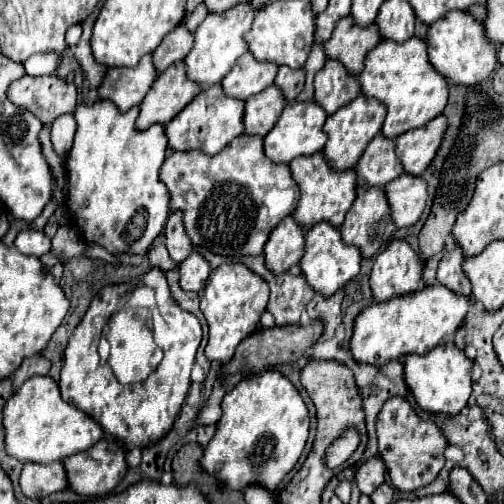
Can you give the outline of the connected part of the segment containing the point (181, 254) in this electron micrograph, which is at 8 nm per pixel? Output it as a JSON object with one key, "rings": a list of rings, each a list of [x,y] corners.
{"rings":[[[170,213],[168,221],[166,221],[166,229],[164,229],[164,237],[166,237],[166,249],[172,257],[174,263],[182,263],[190,253],[192,253],[192,243],[184,231],[180,213]]]}

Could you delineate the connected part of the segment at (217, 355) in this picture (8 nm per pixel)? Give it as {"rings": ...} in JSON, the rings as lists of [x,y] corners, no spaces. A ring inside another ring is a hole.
{"rings":[[[226,263],[210,273],[206,287],[198,295],[200,311],[204,313],[210,327],[206,357],[224,365],[232,359],[238,343],[258,329],[258,321],[268,303],[268,285],[264,283],[264,279],[252,275],[252,271],[248,271],[248,267],[244,267],[242,263]]]}

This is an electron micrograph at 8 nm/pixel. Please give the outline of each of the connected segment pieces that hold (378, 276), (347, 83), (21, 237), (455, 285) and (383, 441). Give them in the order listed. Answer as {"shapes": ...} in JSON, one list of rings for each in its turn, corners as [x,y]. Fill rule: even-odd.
{"shapes":[[[[392,241],[376,259],[370,285],[376,301],[390,301],[424,287],[422,259],[406,241]]],[[[328,59],[322,71],[314,77],[314,101],[328,113],[336,113],[340,107],[360,95],[360,85],[340,63]]],[[[22,229],[14,241],[16,249],[20,253],[26,253],[26,255],[34,255],[34,257],[40,257],[40,255],[46,254],[46,243],[50,237],[46,237],[44,231],[38,231],[38,229]]],[[[454,247],[452,251],[448,251],[444,255],[444,259],[440,261],[438,267],[438,283],[448,287],[452,293],[462,295],[462,297],[470,297],[472,289],[470,289],[470,281],[462,271],[462,263],[464,263],[464,255],[460,251],[460,247]]],[[[390,397],[382,411],[378,413],[376,421],[378,431],[378,445],[380,445],[380,457],[384,459],[392,485],[400,491],[414,491],[418,487],[424,487],[436,479],[440,469],[444,467],[444,449],[448,441],[444,441],[442,431],[432,421],[420,419],[410,403],[402,397]]]]}

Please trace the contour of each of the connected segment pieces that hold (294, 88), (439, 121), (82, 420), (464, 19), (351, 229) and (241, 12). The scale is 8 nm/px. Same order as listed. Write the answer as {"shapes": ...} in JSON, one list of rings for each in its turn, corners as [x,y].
{"shapes":[[[[280,67],[274,85],[282,91],[284,99],[292,103],[298,97],[298,93],[304,89],[304,71],[302,69],[292,71],[290,67]]],[[[444,115],[396,137],[396,157],[408,175],[420,175],[434,159],[446,131]]],[[[30,377],[4,405],[4,433],[6,433],[6,453],[20,461],[52,463],[62,461],[68,455],[86,451],[100,437],[102,429],[84,411],[62,401],[58,383],[50,377]]],[[[448,11],[444,17],[434,21],[426,33],[428,41],[428,59],[432,67],[452,79],[454,83],[474,87],[486,81],[498,63],[498,47],[484,37],[484,27],[468,11]]],[[[384,189],[358,191],[340,227],[342,241],[360,249],[362,257],[372,257],[396,231]]],[[[240,3],[232,9],[228,9],[224,15],[208,15],[194,33],[194,47],[186,55],[186,77],[200,87],[210,87],[222,81],[222,77],[232,69],[236,59],[248,51],[248,45],[244,43],[244,33],[252,25],[254,11],[248,7],[248,3]]]]}

